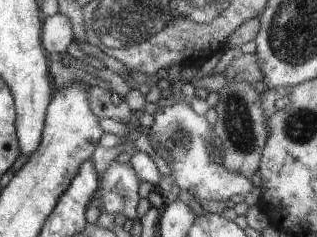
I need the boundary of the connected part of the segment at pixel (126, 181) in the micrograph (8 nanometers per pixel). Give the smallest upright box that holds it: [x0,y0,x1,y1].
[97,160,140,221]

